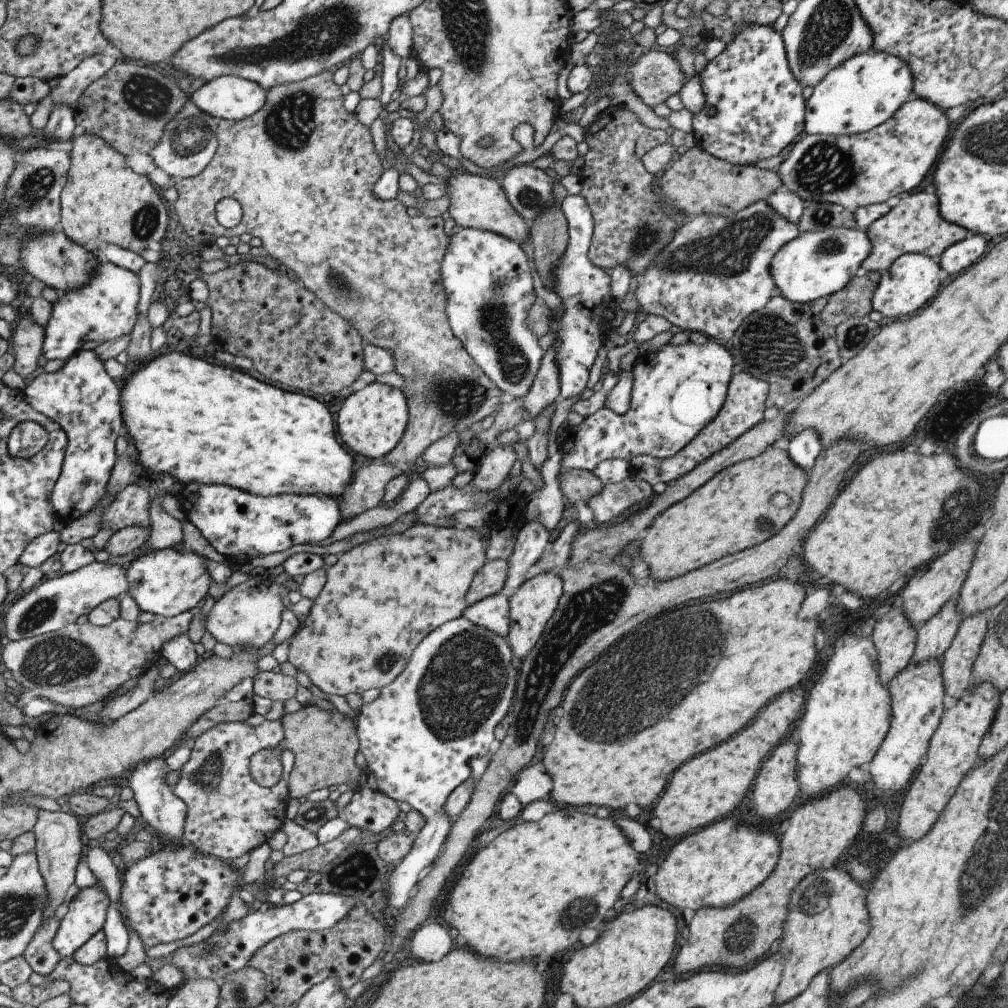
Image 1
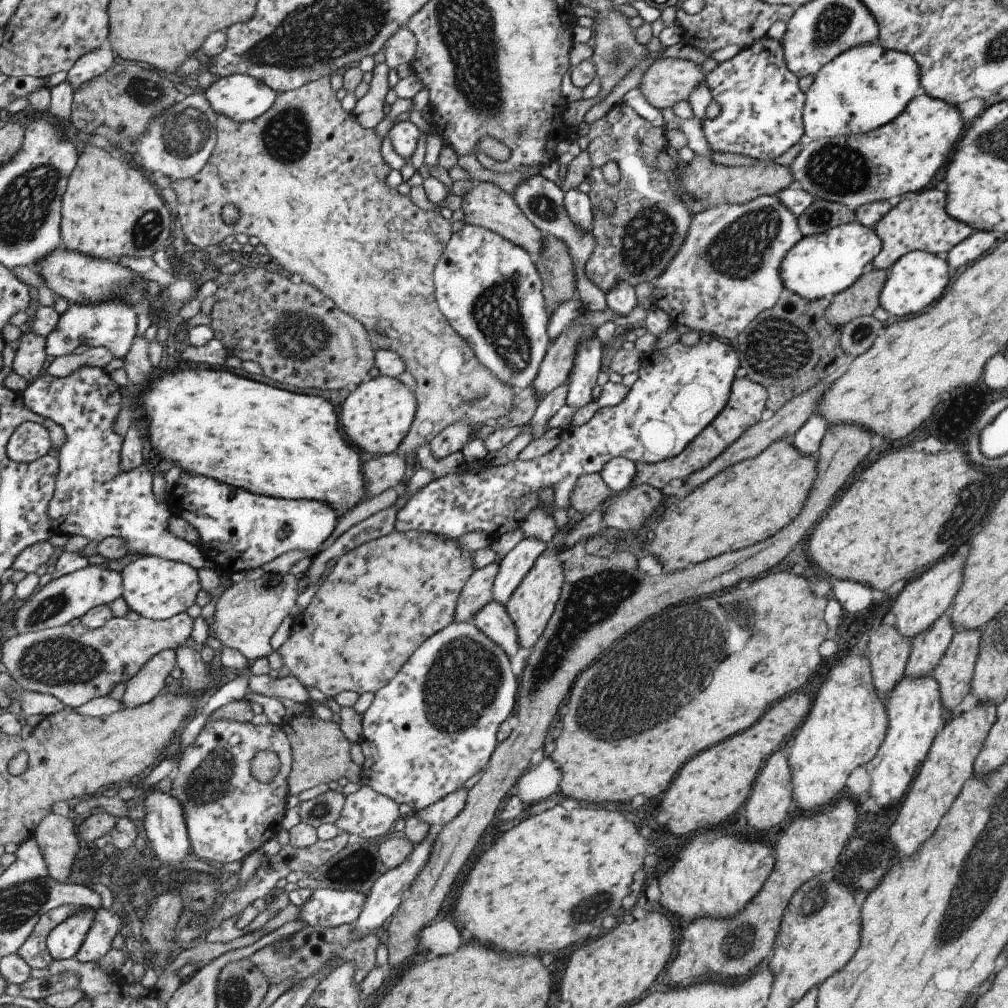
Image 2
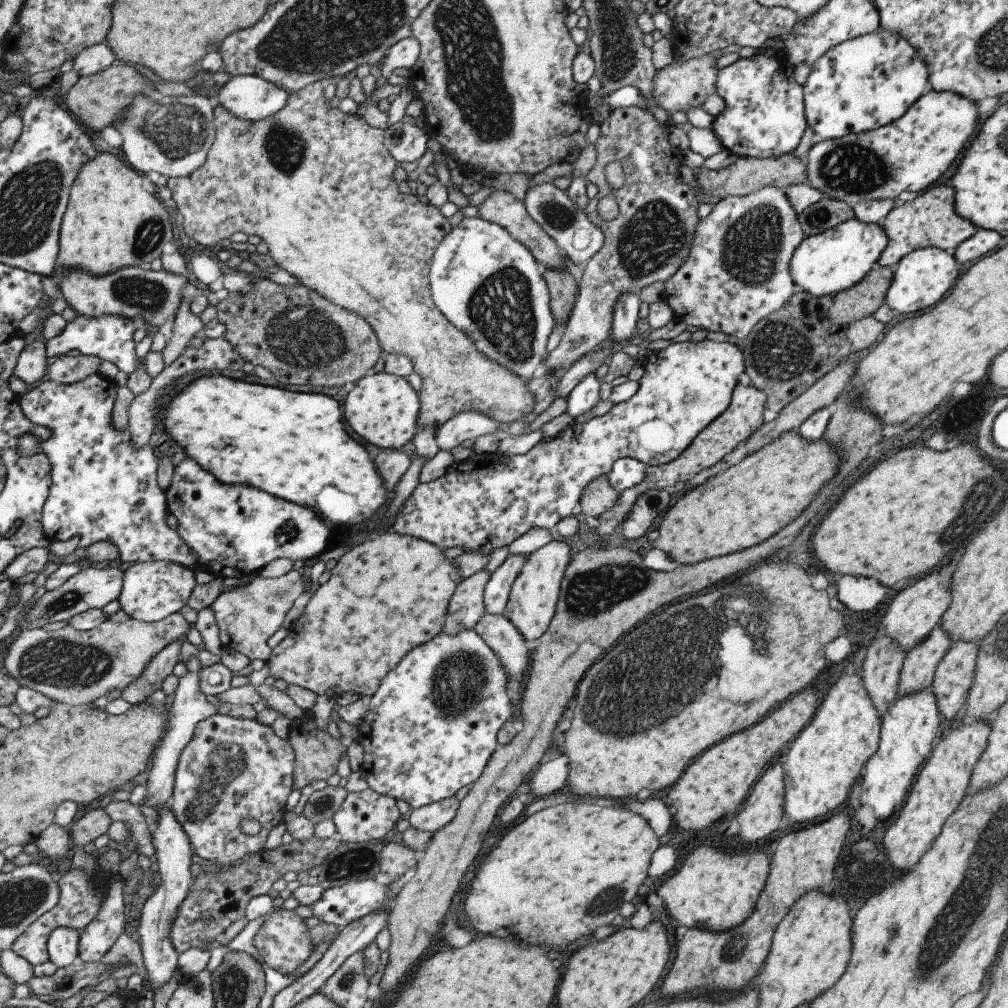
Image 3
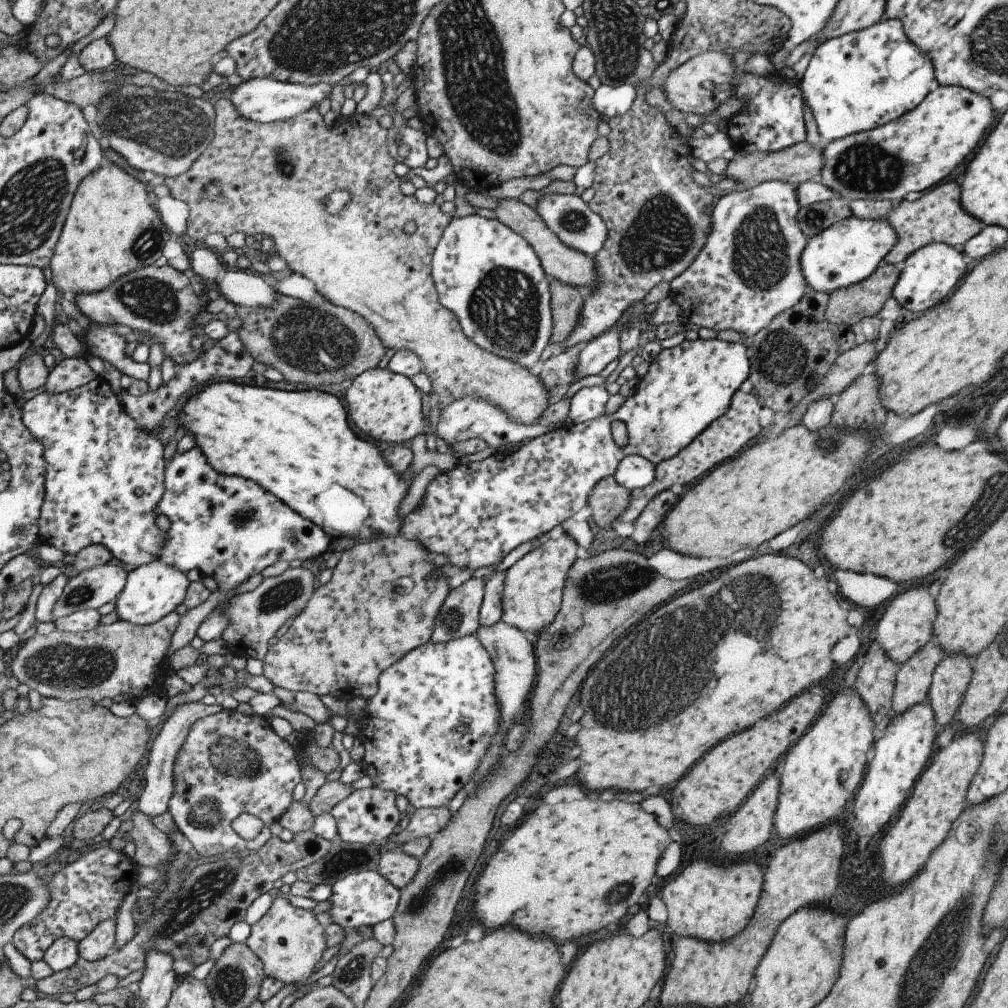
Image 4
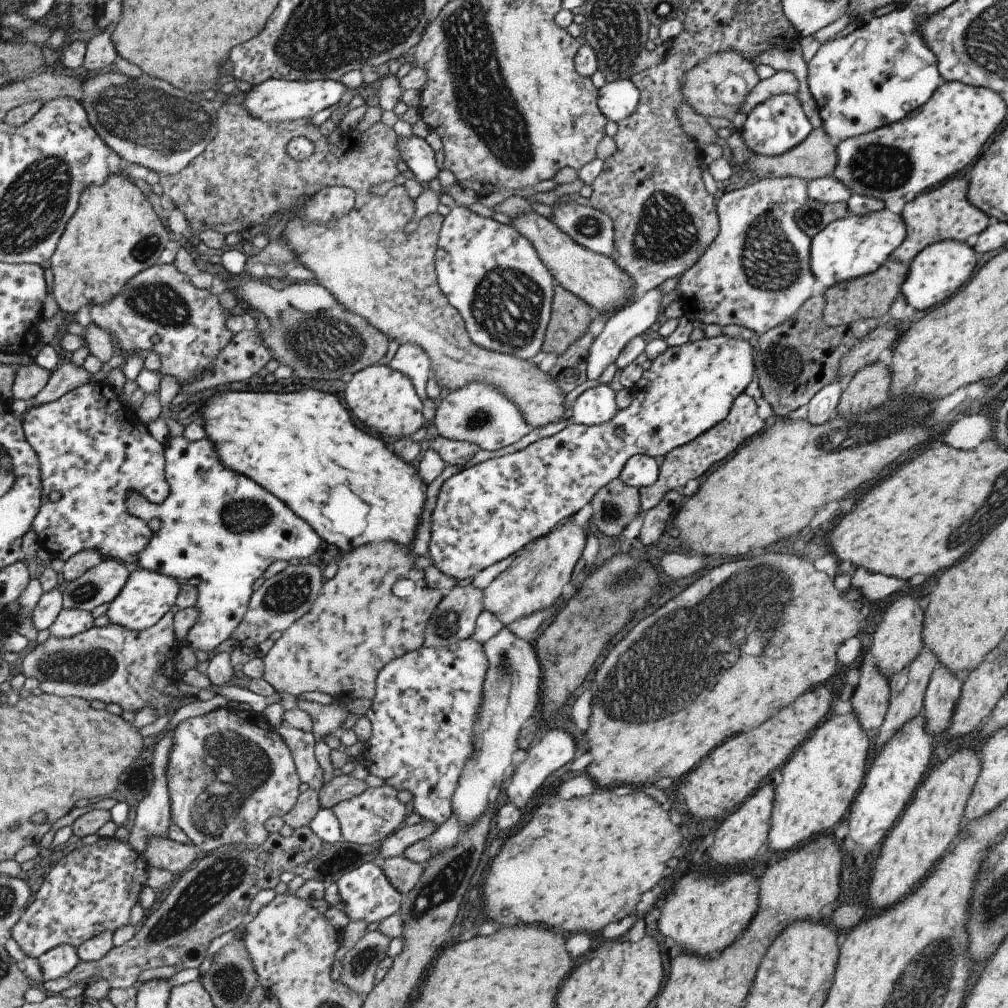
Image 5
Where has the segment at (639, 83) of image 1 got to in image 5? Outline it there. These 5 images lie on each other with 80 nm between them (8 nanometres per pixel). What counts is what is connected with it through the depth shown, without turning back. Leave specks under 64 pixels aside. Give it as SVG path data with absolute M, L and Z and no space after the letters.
M735 51L708 54L692 69L687 69L686 73L682 74L680 84L682 102L703 118L707 116L729 118L738 112L745 94L759 81L754 68L748 56Z

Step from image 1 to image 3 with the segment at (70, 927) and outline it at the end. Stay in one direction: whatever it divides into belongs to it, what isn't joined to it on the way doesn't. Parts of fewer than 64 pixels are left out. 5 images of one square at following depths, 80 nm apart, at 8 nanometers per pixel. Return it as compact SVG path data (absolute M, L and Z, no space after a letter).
M59 927L50 934L50 960L60 967L68 967L79 959L81 934L77 929Z

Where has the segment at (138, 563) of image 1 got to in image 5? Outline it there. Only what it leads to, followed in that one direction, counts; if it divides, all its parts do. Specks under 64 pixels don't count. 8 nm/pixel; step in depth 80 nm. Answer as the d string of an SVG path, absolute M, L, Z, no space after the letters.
M139 566L138 570L131 573L126 588L110 603L107 614L110 623L123 625L134 631L142 631L155 626L159 619L165 616L165 612L175 604L175 596L179 592L177 581L172 576Z

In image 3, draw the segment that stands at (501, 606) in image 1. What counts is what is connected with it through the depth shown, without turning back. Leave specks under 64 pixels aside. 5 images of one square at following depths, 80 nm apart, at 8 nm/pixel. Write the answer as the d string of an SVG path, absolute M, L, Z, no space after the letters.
M483 613L472 628L494 652L499 659L500 667L503 667L504 673L508 676L508 682L515 676L522 676L525 679L528 666L530 665L529 651L525 649L525 640L521 633L507 620L502 614L492 615Z

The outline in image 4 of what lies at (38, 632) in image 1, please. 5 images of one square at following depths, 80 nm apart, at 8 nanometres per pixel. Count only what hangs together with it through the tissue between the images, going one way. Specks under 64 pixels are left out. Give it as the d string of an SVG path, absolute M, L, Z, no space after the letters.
M117 564L101 565L74 574L53 607L53 618L58 621L67 615L100 609L107 602L117 601L126 588L129 573Z

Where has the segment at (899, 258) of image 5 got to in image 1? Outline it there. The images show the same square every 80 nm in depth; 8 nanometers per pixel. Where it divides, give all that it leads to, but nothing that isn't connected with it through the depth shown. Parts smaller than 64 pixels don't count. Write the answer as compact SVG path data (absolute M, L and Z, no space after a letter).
M927 192L906 193L899 198L897 206L890 208L864 230L870 240L871 252L861 261L860 272L884 273L898 256L905 253L927 255L937 260L948 246L965 239L969 233L963 227L942 219L937 207L937 197Z

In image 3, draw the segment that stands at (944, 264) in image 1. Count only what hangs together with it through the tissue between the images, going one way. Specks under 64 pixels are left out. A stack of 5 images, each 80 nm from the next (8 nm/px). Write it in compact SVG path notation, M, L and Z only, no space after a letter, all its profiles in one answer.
M976 229L976 231L966 238L961 244L958 244L953 252L950 252L959 264L973 262L981 258L987 252L993 252L999 244L999 234L987 229Z

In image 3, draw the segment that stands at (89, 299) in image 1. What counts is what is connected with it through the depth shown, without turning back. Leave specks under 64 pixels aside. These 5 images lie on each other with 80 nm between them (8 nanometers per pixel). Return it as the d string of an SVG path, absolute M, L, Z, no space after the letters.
M77 314L77 316L66 323L64 329L52 339L47 340L46 349L49 356L69 354L71 350L78 350L86 355L99 356L103 360L113 363L117 370L127 375L137 368L137 354L135 354L135 340L133 334L138 322L126 316L103 315L95 318Z

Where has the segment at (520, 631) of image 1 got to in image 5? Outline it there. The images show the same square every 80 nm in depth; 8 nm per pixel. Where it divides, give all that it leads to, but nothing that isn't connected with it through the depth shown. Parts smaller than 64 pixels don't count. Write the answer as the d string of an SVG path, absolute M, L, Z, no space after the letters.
M563 524L559 530L549 531L543 537L533 540L521 549L521 554L501 572L486 588L482 590L482 610L492 612L505 627L513 621L525 618L530 614L553 607L560 598L561 588L570 582L571 571L583 549L585 528L577 524Z

